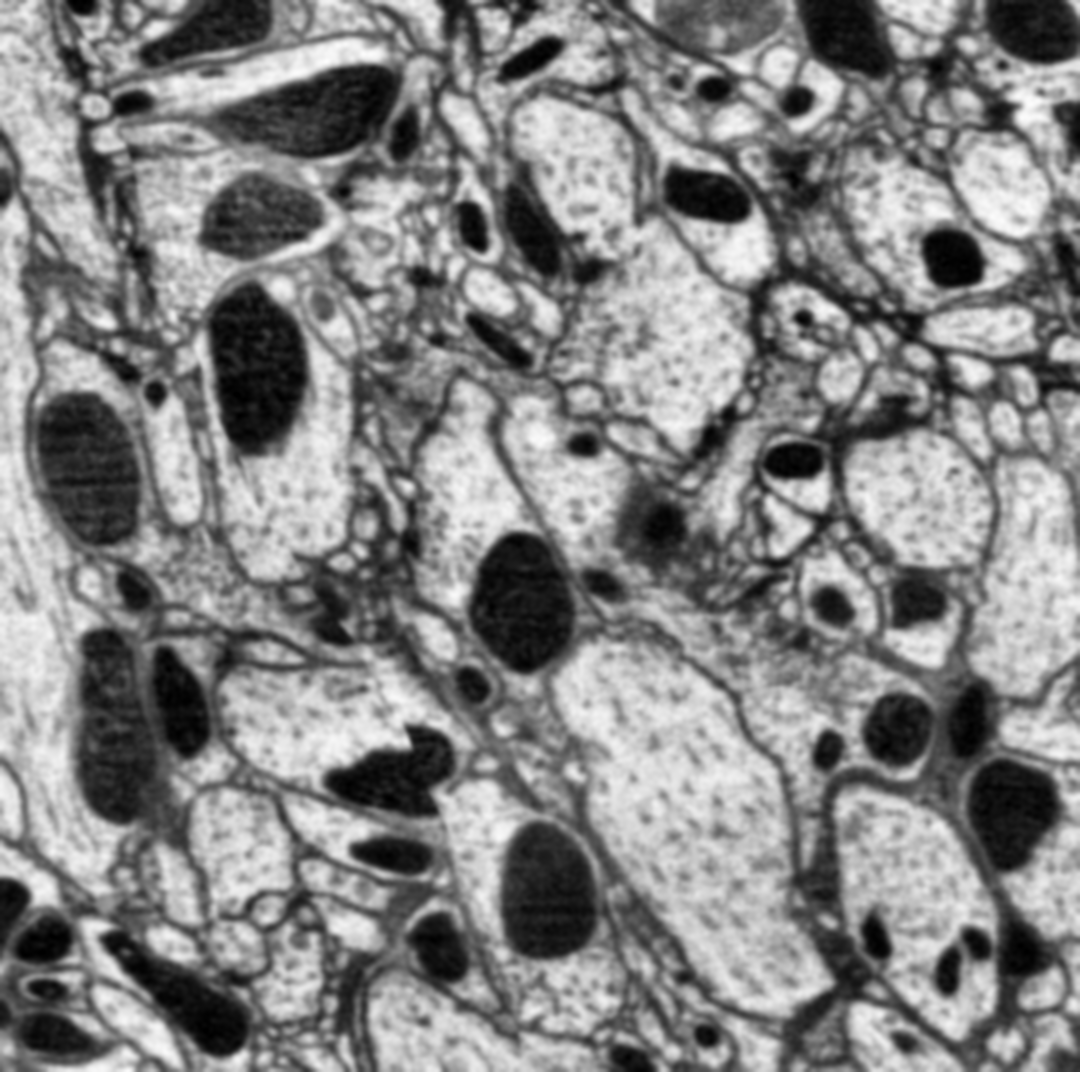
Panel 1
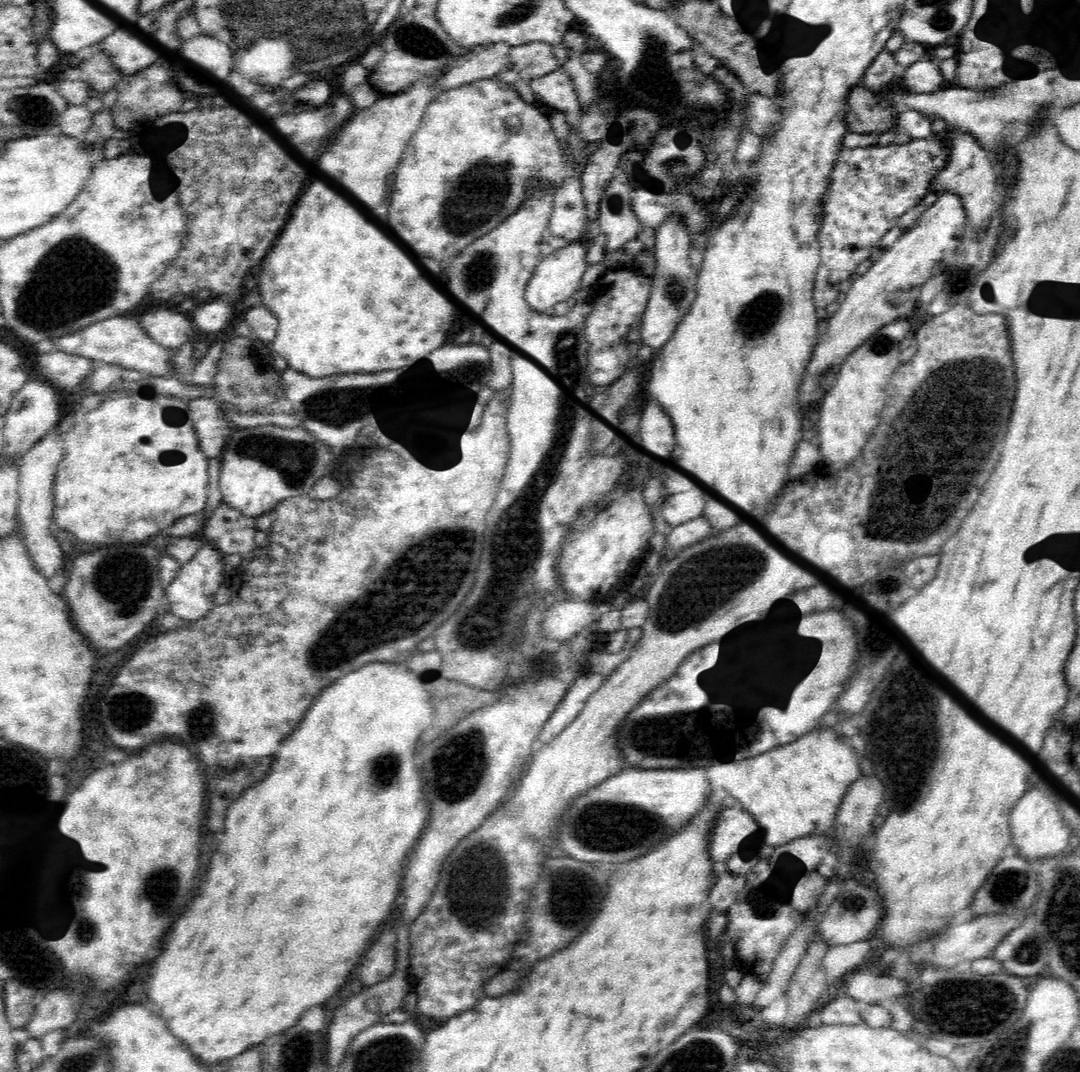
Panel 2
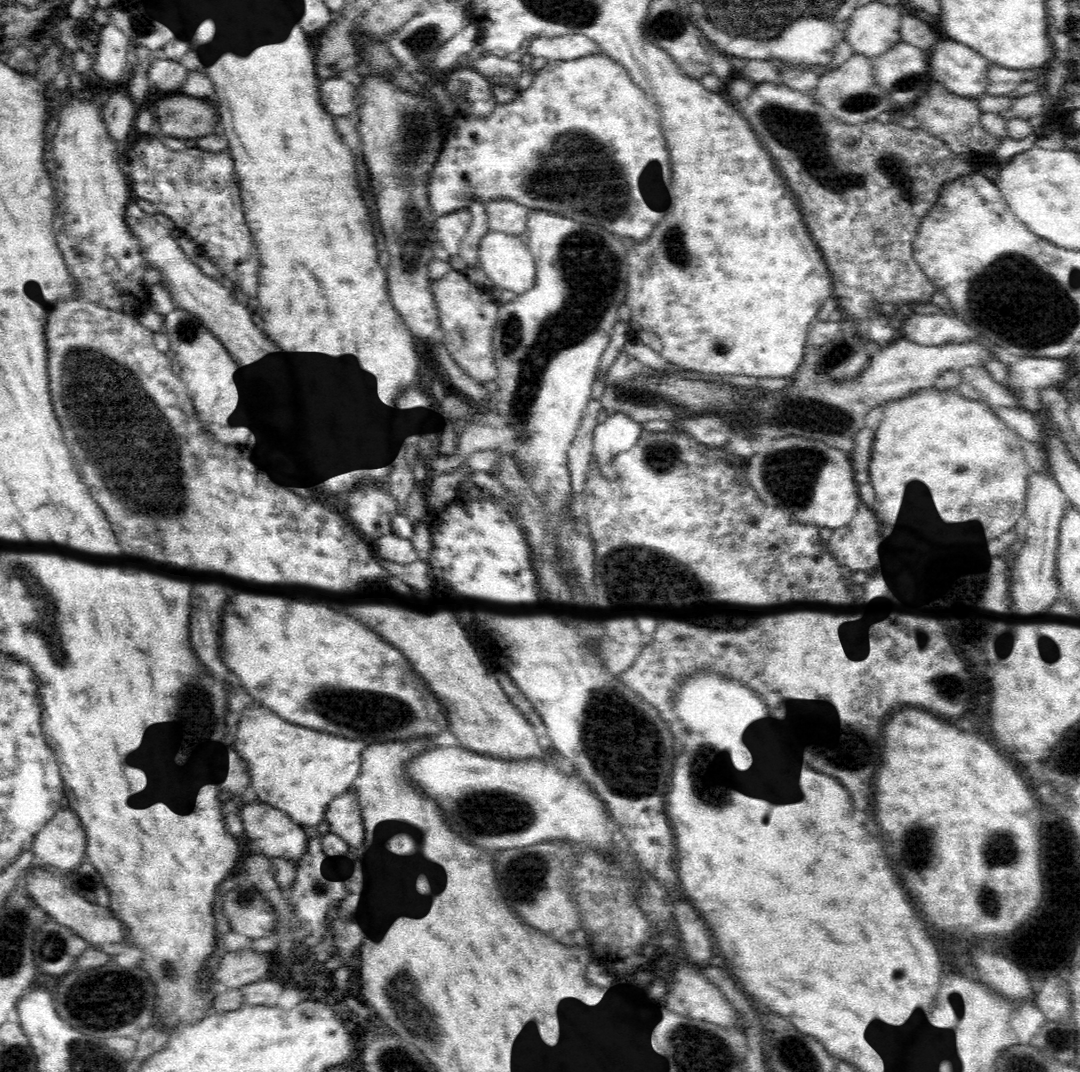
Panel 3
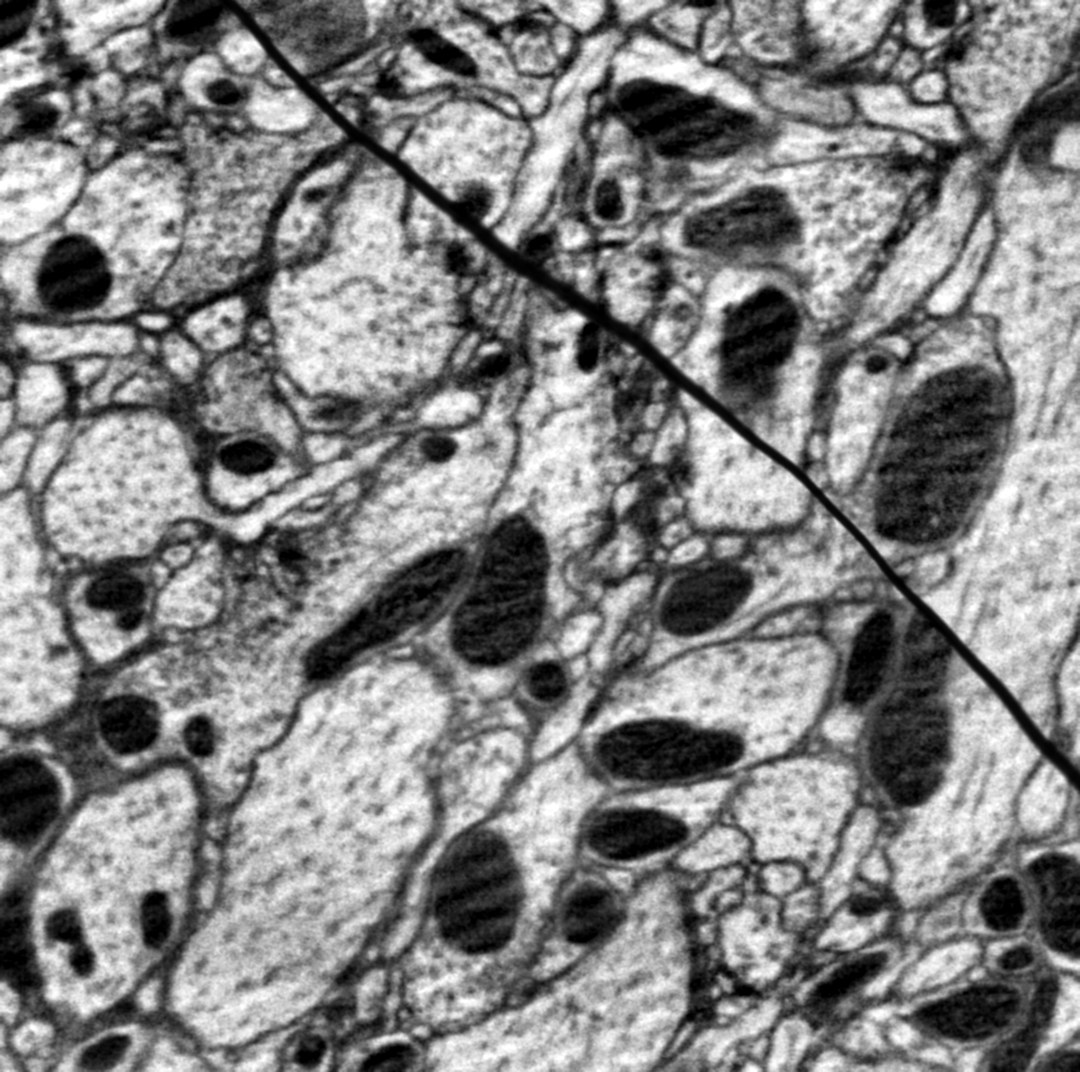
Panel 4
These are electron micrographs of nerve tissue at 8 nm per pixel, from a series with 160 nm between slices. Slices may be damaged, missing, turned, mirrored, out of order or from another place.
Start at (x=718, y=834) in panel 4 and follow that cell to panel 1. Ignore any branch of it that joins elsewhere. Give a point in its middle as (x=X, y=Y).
(x=357, y=889)

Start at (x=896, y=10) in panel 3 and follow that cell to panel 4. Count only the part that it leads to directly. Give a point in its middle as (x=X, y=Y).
(x=246, y=51)

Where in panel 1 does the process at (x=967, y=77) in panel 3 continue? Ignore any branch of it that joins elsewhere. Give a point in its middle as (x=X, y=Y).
(x=905, y=44)

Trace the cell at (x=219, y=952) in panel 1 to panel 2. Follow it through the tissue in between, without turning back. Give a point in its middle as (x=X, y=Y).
(x=803, y=889)

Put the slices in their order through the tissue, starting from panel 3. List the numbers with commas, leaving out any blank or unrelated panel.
3, 2, 4, 1

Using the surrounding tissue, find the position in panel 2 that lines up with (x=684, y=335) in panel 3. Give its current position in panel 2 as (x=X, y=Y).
(x=403, y=316)

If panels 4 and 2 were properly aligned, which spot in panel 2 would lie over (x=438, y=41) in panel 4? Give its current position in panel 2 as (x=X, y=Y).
(x=437, y=43)

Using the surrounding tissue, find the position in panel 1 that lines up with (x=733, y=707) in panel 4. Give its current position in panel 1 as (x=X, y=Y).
(x=307, y=725)

